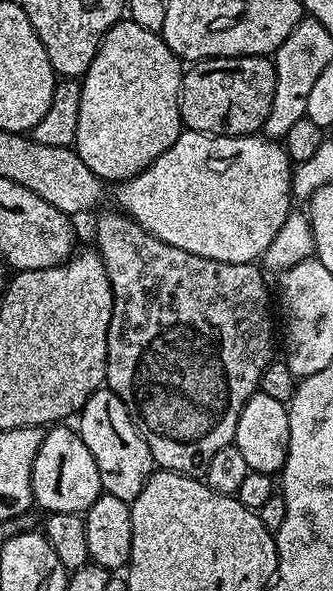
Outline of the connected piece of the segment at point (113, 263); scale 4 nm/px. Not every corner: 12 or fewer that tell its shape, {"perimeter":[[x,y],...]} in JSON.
{"perimeter":[[97,220],[105,384],[166,472],[233,443],[266,273]]}

